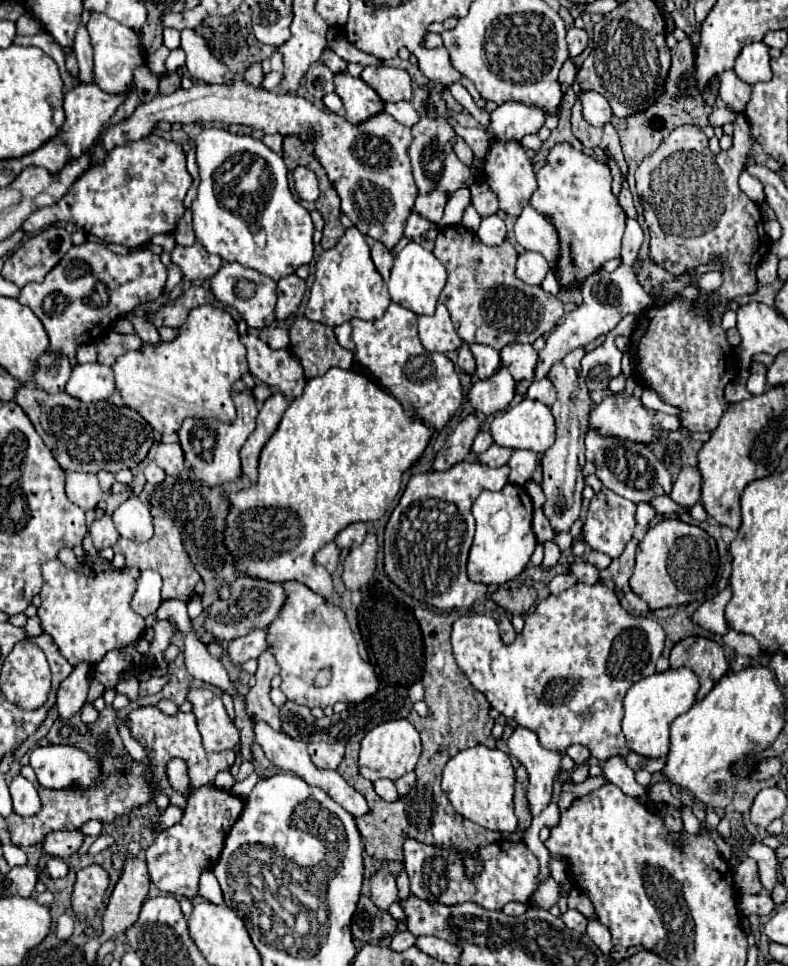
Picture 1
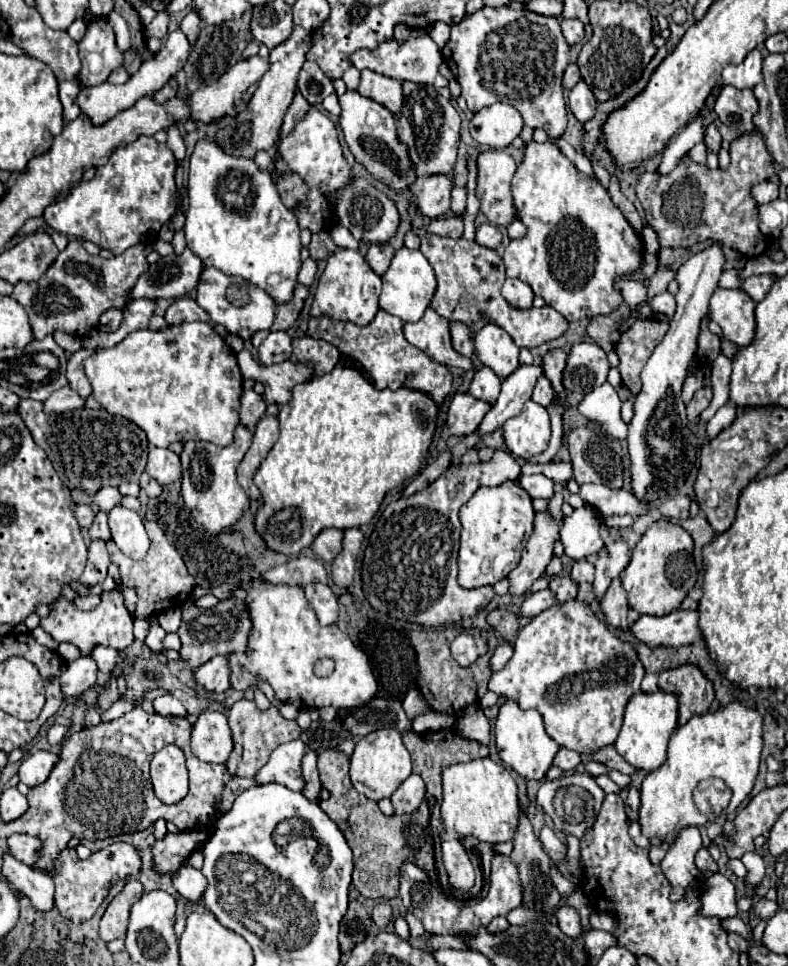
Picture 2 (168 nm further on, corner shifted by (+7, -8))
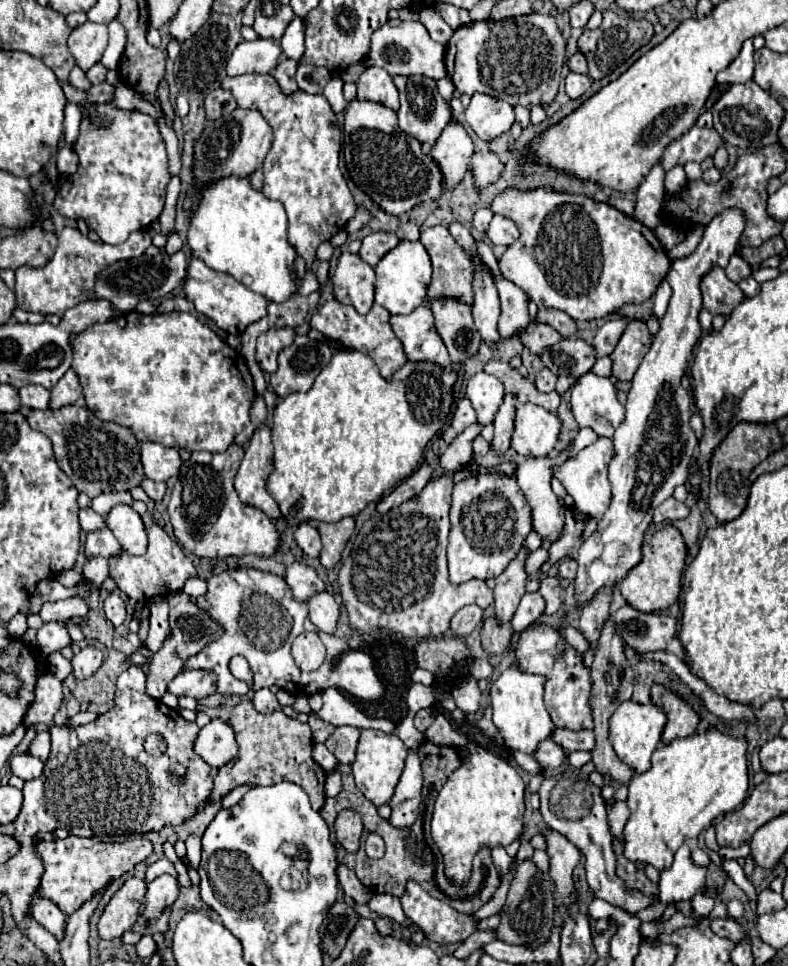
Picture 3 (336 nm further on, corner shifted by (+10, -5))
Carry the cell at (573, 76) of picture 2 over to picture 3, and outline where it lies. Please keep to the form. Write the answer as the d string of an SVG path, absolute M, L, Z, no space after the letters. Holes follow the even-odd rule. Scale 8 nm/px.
M576 52L570 60L568 60L568 68L570 72L578 72L578 74L586 74L588 68L586 68L586 58L582 56L582 52Z

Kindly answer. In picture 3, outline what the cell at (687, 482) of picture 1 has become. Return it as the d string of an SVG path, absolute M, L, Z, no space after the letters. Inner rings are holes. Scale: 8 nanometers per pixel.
M668 498L666 502L662 502L656 510L654 510L654 522L670 522L670 520L678 520L678 518L686 518L690 514L688 506L684 502L678 502L676 498Z

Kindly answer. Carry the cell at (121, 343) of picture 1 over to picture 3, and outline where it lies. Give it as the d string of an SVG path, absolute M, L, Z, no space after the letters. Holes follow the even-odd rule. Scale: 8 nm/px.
M70 368L62 380L50 390L52 392L52 400L50 400L50 408L62 408L62 406L70 406L74 404L80 396L82 396L82 386L76 380L76 372Z

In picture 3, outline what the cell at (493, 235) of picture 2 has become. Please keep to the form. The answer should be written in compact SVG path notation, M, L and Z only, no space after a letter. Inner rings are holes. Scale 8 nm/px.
M494 216L490 226L488 226L486 236L490 238L492 244L510 246L520 236L520 232L518 232L518 228L516 228L516 224L512 220L508 220L504 216Z

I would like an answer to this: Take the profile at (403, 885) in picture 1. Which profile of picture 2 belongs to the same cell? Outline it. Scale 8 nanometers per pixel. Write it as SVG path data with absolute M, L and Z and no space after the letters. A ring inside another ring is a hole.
M407 912L405 915L405 920L407 921L409 925L410 934L413 937L421 937L423 935L423 932L425 933L425 930L421 921L417 919L412 913Z

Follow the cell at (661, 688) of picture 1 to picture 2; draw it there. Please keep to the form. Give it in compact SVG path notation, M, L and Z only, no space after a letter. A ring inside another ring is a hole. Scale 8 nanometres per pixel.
M665 691L657 693L639 693L633 695L625 707L625 717L623 717L623 727L621 733L615 741L617 753L631 763L635 769L643 771L655 771L665 763L665 753L667 753L667 741L677 729L677 697L669 695Z

